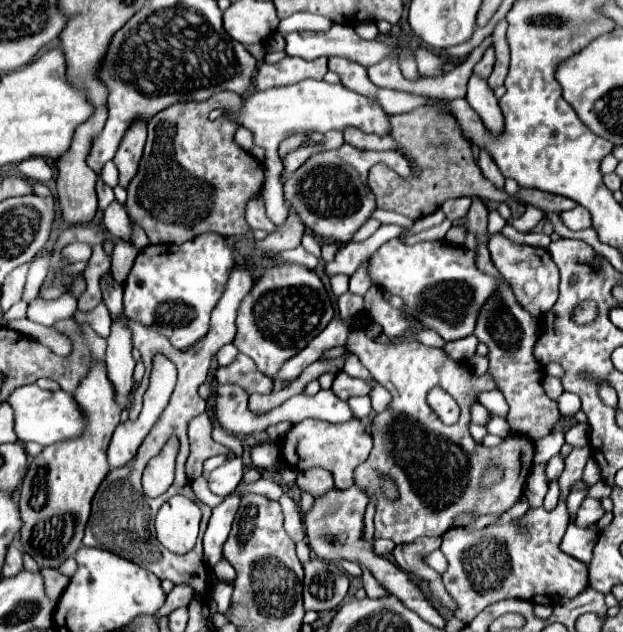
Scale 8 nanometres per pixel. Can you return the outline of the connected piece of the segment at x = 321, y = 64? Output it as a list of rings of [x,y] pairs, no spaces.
[[[284,57],[276,65],[260,65],[258,77],[254,79],[256,89],[270,87],[286,87],[304,79],[324,79],[328,67],[326,57],[318,57],[316,61],[304,61],[300,57]]]

